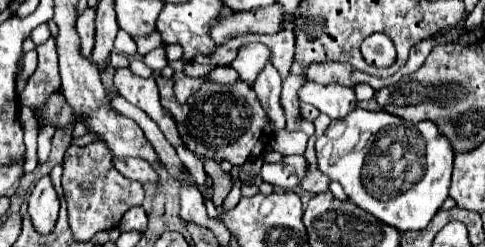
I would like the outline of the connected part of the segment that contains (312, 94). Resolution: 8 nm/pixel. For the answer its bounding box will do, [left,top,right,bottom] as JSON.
[300,83,356,119]

